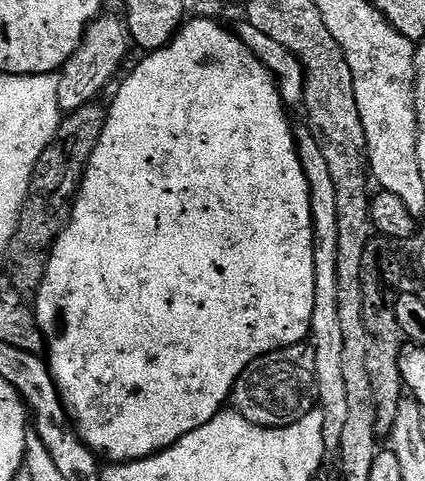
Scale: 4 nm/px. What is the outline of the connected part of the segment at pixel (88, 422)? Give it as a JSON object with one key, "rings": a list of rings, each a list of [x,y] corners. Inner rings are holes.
{"rings":[[[187,19],[166,48],[151,51],[143,55],[143,60],[134,68],[134,73],[117,85],[118,93],[114,96],[114,105],[109,105],[104,134],[96,146],[96,150],[90,159],[90,165],[86,168],[86,175],[82,177],[82,186],[78,189],[78,198],[74,202],[74,214],[70,217],[70,225],[58,235],[58,241],[54,249],[50,251],[50,261],[46,267],[46,277],[42,285],[36,289],[38,304],[36,300],[36,315],[38,324],[42,327],[42,333],[48,343],[48,363],[50,372],[57,382],[59,390],[62,391],[62,401],[66,403],[67,409],[72,417],[73,427],[82,440],[94,449],[95,453],[106,452],[107,461],[125,462],[128,460],[142,460],[145,456],[152,456],[155,452],[162,452],[171,448],[180,438],[192,434],[192,430],[200,430],[212,418],[219,415],[227,407],[231,399],[234,387],[239,380],[246,375],[248,369],[255,362],[279,348],[290,348],[293,344],[301,344],[311,335],[312,325],[315,323],[314,311],[318,308],[318,258],[315,251],[314,219],[312,218],[312,202],[310,201],[310,177],[307,176],[301,155],[298,151],[298,142],[295,129],[290,129],[290,120],[286,117],[288,111],[284,103],[278,81],[274,75],[266,69],[266,65],[258,59],[257,52],[242,39],[241,36],[221,28],[214,20],[192,20]]]}

